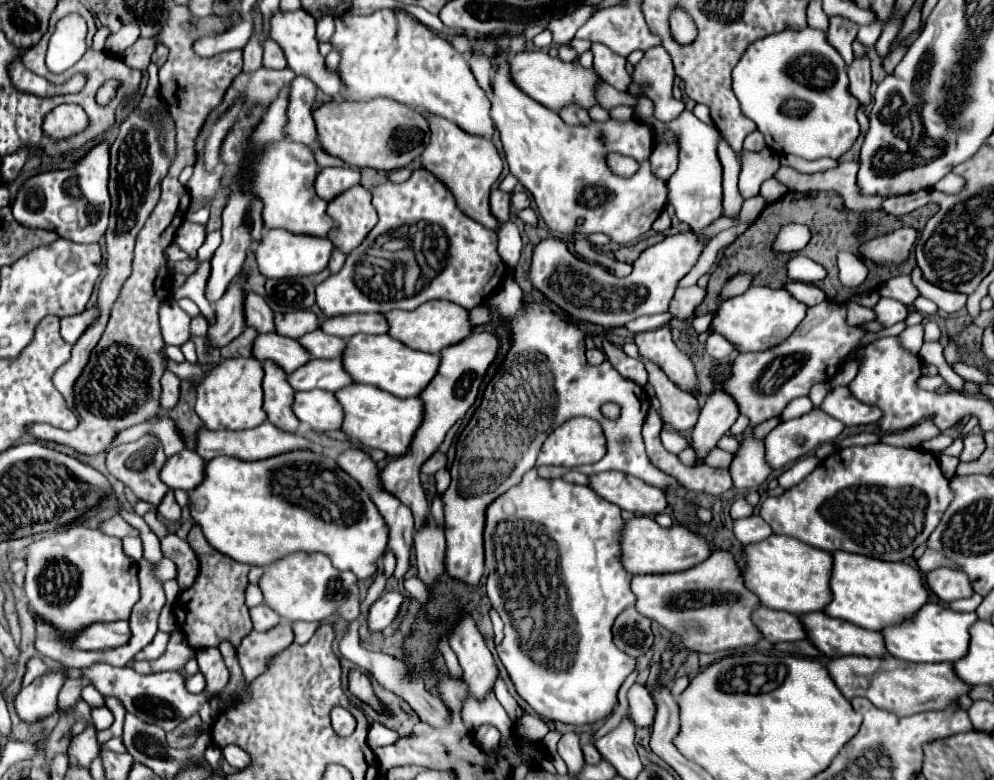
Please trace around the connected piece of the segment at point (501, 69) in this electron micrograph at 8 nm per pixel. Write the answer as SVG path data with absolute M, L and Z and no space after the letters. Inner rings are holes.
M497 51L497 55L491 59L493 71L491 75L491 119L501 135L505 159L509 165L511 175L519 179L519 183L533 195L537 209L545 223L561 233L561 235L571 235L573 231L583 231L583 233L595 233L595 231L644 231L651 229L653 221L659 217L659 213L665 207L667 201L667 187L665 181L657 179L651 173L649 167L649 155L653 151L653 139L649 127L639 123L637 119L631 119L629 123L619 123L615 119L609 119L605 123L593 121L589 127L581 125L567 125L563 119L555 113L549 111L547 107L541 107L535 99L529 99L509 77L509 59L505 51ZM607 153L623 153L633 157L639 163L639 171L633 177L615 177L609 167L605 165L605 155ZM583 219L583 225L577 227L577 221Z

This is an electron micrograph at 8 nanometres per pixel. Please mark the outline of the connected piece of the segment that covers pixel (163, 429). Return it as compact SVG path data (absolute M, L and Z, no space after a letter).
M163 415L163 417L155 419L155 421L147 421L147 423L133 425L133 427L129 427L129 429L123 429L123 431L115 437L115 441L113 441L111 447L121 445L121 443L127 443L127 441L135 441L135 439L139 439L139 437L143 437L143 435L153 435L153 437L157 437L157 439L163 443L167 457L173 455L173 453L177 453L177 451L183 451L183 449L187 447L187 445L185 445L185 439L183 439L183 433L179 431L177 423L175 423L171 417L167 417L167 415Z

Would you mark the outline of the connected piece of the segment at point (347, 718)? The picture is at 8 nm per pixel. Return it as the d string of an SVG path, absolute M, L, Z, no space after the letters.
M335 707L331 711L331 723L333 723L333 729L337 729L337 735L345 735L345 737L351 735L355 727L353 715L343 707Z

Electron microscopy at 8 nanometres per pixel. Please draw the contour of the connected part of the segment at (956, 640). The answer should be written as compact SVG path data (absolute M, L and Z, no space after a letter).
M929 603L925 605L913 623L903 623L899 627L889 627L883 631L887 651L897 657L911 663L941 663L941 661L959 661L969 651L969 627L977 621L975 613L961 613L953 611L947 605Z

